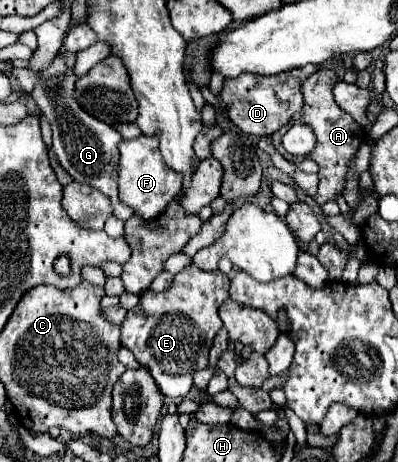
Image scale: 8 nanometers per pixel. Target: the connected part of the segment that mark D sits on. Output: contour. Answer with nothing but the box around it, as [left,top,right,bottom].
[221,66,319,136]

